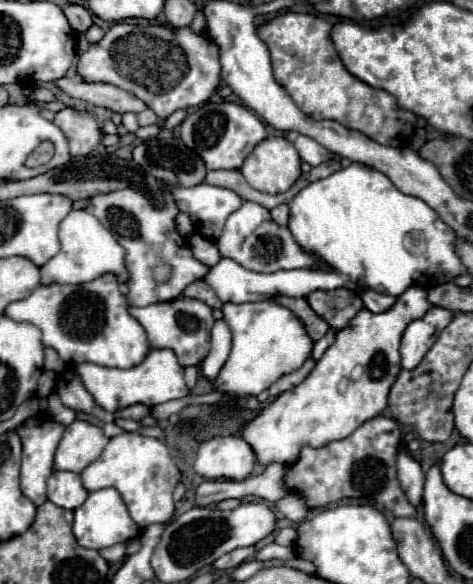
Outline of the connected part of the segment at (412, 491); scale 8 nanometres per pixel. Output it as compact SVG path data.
M403 449L397 455L397 475L401 481L401 489L407 495L411 505L419 505L421 497L423 497L423 483L425 483L425 475L421 471L421 465L409 457Z

